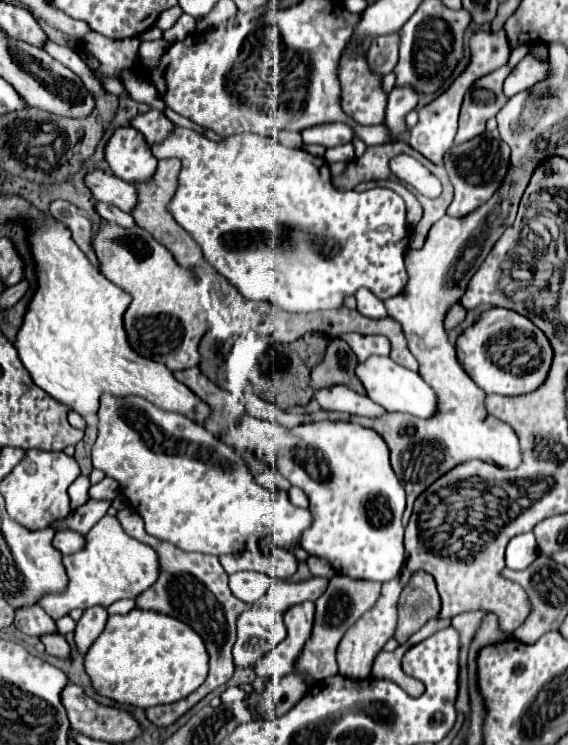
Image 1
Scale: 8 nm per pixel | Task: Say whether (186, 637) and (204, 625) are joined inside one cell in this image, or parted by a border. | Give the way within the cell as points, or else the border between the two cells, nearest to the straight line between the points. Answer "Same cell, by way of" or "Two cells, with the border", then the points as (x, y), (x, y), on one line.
Two cells, with the border (140, 609), (153, 610), (179, 619), (179, 621), (186, 623), (191, 629), (194, 629), (203, 639), (209, 656), (209, 670), (205, 682), (193, 692)

